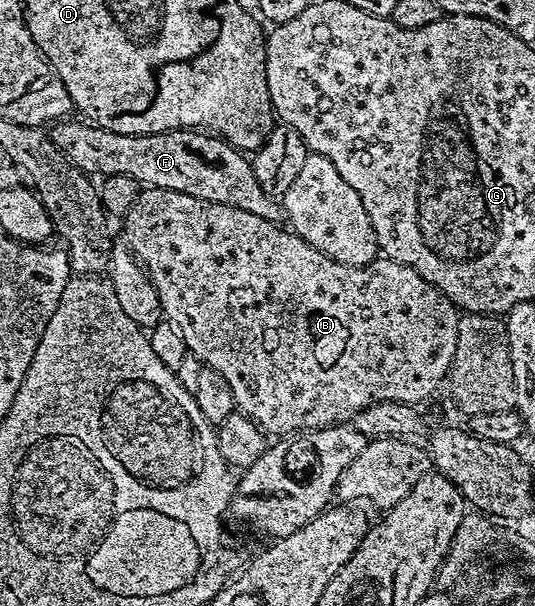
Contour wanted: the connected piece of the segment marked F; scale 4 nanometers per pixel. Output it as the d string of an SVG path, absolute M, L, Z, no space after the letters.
M64 117L58 121L52 122L49 127L49 134L53 145L60 151L64 157L68 159L74 167L79 168L84 173L92 173L96 171L99 177L107 175L128 175L135 179L136 184L146 185L148 187L160 187L161 189L173 189L174 191L180 191L181 193L189 193L193 197L201 197L205 201L213 201L214 203L220 203L221 205L229 205L230 207L236 207L237 209L245 209L249 213L257 213L257 217L265 217L266 219L278 220L281 215L281 207L278 202L275 203L267 196L269 193L268 188L262 183L259 183L257 177L254 175L254 169L252 167L252 160L248 158L244 152L240 151L237 147L232 147L226 139L220 139L218 137L212 137L207 133L200 133L195 129L156 129L153 131L146 131L142 135L130 135L129 133L117 133L116 131L110 131L104 127L98 125L92 125L90 122L82 121L78 123L75 119L70 117Z

